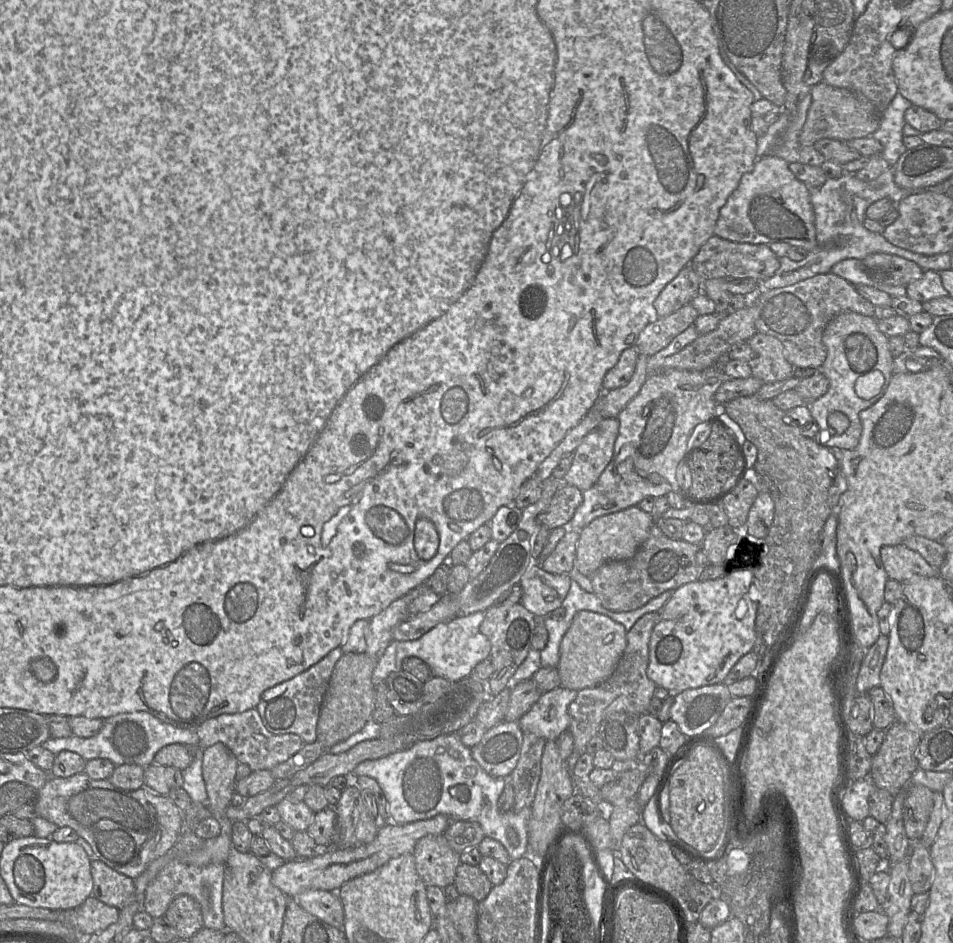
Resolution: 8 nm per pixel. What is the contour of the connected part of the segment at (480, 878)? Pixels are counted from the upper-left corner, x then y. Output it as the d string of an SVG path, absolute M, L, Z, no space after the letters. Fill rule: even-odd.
M463 863L456 869L454 885L460 895L470 896L477 902L485 899L493 887L479 866Z

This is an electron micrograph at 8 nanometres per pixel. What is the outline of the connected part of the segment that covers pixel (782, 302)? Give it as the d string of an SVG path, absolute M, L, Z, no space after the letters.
M829 272L815 275L790 286L759 291L751 297L756 307L757 332L777 338L785 349L785 356L794 368L819 369L827 356L822 341L827 324L843 312L855 312L874 317L875 306L863 298L856 287Z

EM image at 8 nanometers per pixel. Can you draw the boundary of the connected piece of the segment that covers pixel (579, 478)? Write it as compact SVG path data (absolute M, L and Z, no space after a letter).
M617 418L602 419L577 446L573 453L572 464L561 480L582 492L592 487L613 456L618 433Z

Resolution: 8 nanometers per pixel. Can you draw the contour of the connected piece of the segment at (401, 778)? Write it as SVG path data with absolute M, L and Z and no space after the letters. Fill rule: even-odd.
M458 732L440 735L431 740L418 741L406 750L379 759L364 760L349 775L351 781L358 776L369 776L377 781L387 800L388 817L397 825L430 819L436 815L446 815L451 820L479 823L485 836L500 842L511 860L524 857L527 853L531 807L525 807L520 811L499 810L498 799L504 789L505 778L490 776L473 759L471 749L461 742Z

